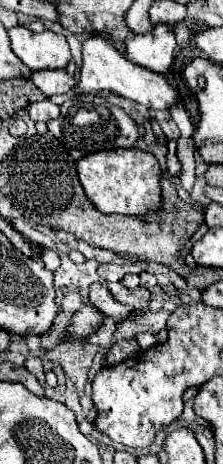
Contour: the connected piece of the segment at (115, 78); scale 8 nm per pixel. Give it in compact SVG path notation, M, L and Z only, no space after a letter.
M93 36L89 40L85 40L83 44L83 66L81 66L81 80L77 84L77 88L73 88L66 95L55 95L48 97L53 103L60 106L64 101L79 94L88 94L97 92L97 90L111 90L121 94L127 100L133 100L137 104L143 104L149 110L169 110L171 106L181 106L183 104L183 96L181 92L171 86L165 76L155 74L147 68L139 68L137 64L131 64L123 54L119 54L107 40Z

